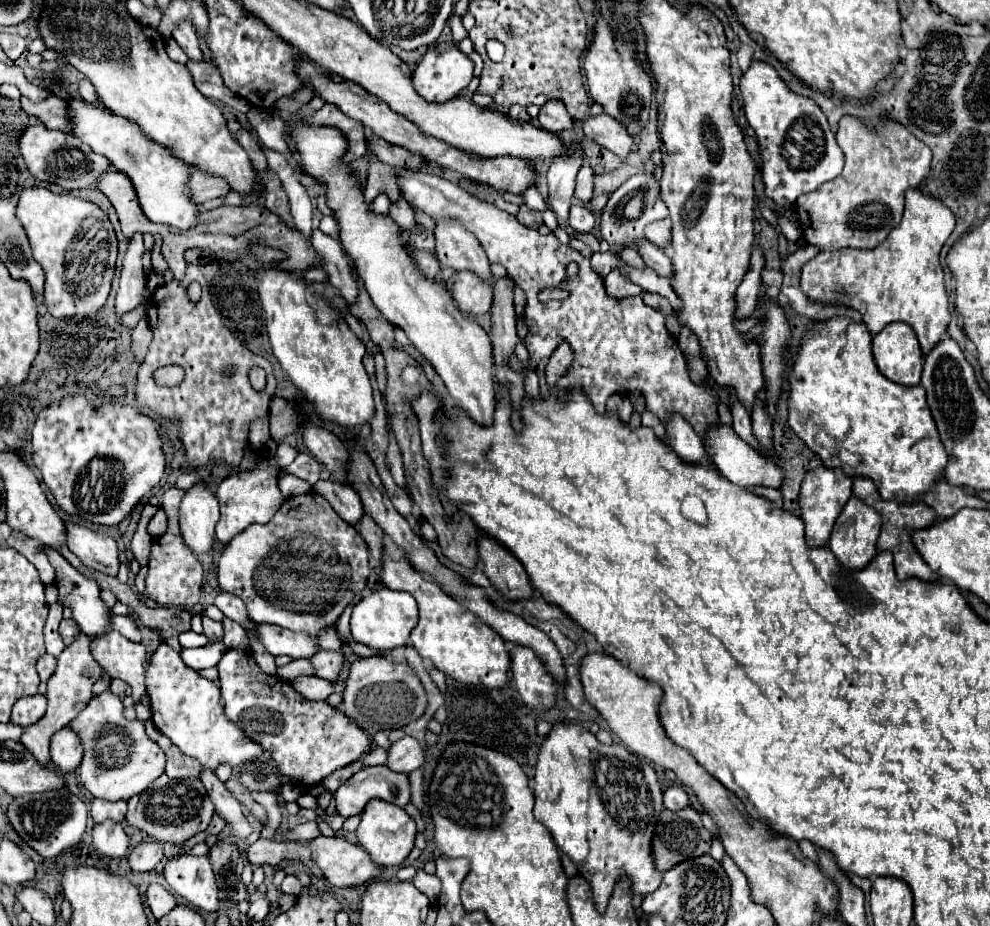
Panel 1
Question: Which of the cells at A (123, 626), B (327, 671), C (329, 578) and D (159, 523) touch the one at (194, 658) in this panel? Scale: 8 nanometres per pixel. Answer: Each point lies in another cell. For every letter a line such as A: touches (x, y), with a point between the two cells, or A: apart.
A: apart
B: apart
C: apart
D: apart

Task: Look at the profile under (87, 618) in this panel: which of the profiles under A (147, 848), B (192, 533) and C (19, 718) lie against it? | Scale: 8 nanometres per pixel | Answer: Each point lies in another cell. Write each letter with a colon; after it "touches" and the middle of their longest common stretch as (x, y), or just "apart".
A: apart
B: apart
C: apart

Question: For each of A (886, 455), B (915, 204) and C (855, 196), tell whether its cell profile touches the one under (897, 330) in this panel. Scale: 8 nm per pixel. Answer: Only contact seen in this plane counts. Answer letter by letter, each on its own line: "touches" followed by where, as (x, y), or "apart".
A: touches (883, 374)
B: touches (909, 326)
C: apart

